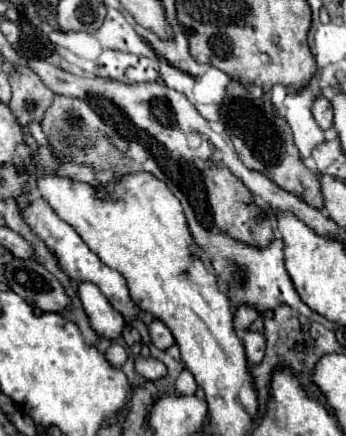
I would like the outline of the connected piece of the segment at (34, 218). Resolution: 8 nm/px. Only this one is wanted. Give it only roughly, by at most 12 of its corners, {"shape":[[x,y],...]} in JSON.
{"shape":[[43,198],[23,220],[77,282],[101,288],[125,320],[143,316],[125,278]]}

